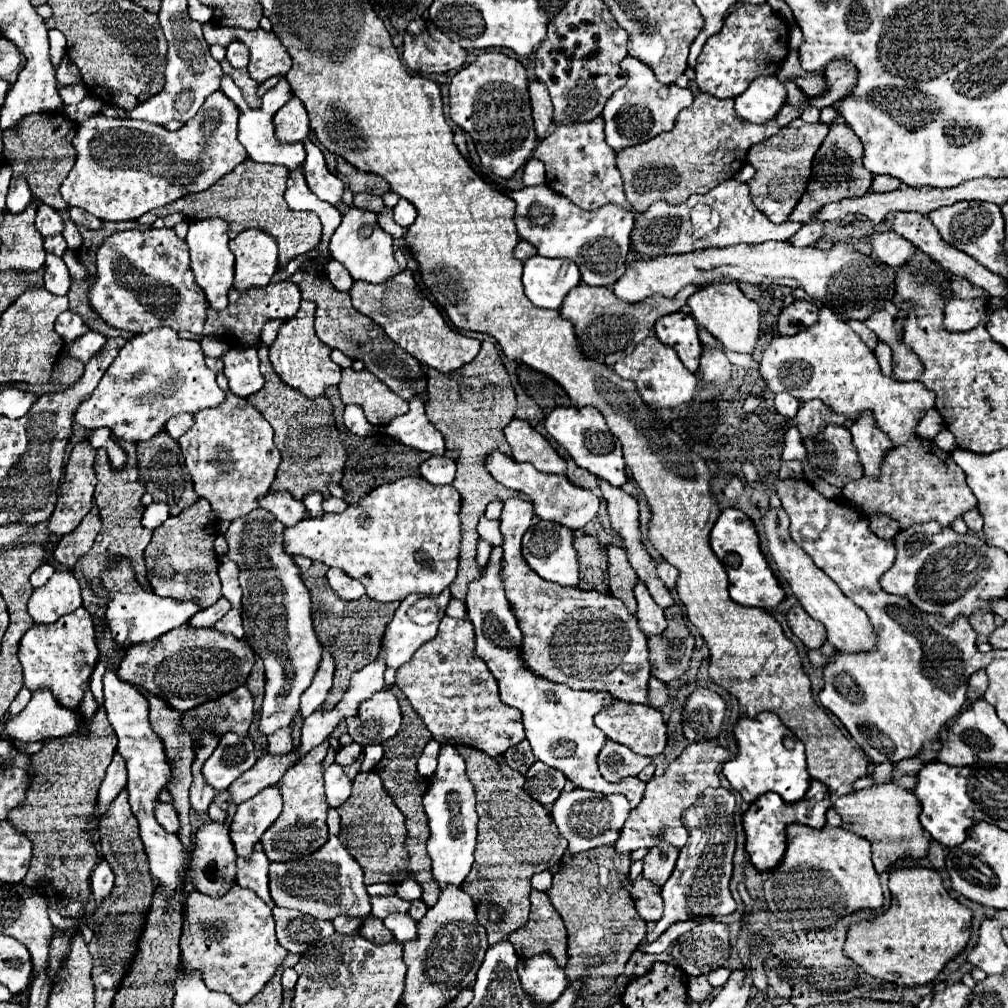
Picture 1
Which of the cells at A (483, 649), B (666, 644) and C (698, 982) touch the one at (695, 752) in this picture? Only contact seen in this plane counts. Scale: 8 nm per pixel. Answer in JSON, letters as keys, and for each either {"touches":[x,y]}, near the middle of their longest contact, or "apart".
{"A":{"touches":[641,796]},"B":"apart","C":"apart"}

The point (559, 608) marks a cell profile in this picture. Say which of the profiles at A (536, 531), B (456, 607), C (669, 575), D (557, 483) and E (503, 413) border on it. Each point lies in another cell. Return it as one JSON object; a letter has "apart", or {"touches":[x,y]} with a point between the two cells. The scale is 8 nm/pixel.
{"A":{"touches":[533,569]},"B":"apart","C":"apart","D":{"touches":[532,505]},"E":{"touches":[514,497]}}

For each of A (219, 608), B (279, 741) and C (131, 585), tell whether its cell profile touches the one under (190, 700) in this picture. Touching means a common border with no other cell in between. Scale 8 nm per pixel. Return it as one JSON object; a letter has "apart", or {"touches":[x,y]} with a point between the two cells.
{"A":{"touches":[198,629]},"B":"apart","C":{"touches":[155,639]}}

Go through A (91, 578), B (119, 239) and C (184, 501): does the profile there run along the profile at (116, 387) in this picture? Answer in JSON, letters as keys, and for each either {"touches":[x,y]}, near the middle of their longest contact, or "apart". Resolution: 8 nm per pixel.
{"A":{"touches":[127,441]},"B":{"touches":[158,327]},"C":{"touches":[150,437]}}

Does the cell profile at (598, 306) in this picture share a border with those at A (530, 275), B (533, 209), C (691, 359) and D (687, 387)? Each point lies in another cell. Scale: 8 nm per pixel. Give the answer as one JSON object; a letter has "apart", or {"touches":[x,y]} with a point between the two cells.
{"A":{"touches":[567,294]},"B":{"touches":[596,285]},"C":{"touches":[665,315]},"D":{"touches":[644,339]}}

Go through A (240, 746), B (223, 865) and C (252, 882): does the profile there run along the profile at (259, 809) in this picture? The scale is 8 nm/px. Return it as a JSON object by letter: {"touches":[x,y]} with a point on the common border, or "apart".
{"A":"apart","B":{"touches":[232,842]},"C":{"touches":[250,853]}}

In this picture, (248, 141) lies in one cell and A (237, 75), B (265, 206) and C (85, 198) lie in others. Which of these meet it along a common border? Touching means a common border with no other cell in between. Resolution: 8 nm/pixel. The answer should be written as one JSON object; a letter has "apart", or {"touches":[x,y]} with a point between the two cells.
{"A":{"touches":[242,95]},"B":{"touches":[267,162]},"C":{"touches":[237,122]}}

